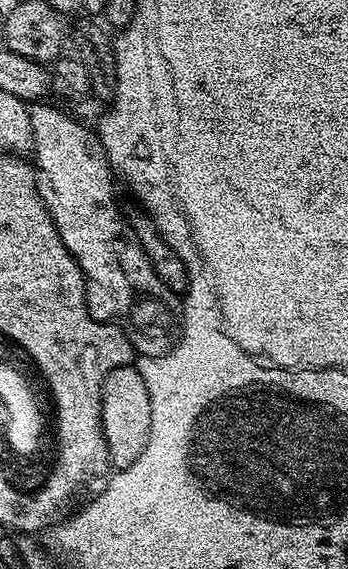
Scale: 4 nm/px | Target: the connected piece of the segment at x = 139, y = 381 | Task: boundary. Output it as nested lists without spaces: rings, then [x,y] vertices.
[[[137,366],[113,368],[102,381],[102,426],[111,466],[127,469],[143,454],[151,433],[151,399]]]

